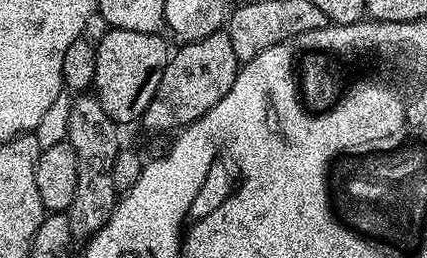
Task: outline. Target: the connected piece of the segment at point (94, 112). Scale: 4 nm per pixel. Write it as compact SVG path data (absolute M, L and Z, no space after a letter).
M83 93L74 98L66 137L79 161L75 199L67 212L74 240L88 240L107 223L116 207L119 192L112 180L112 166L121 150L119 131L119 125L107 115L96 96Z

